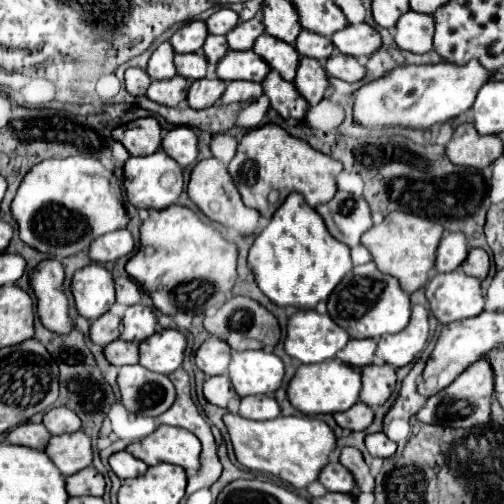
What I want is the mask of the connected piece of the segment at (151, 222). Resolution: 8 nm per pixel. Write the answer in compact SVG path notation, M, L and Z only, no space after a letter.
M172 204L164 210L148 210L148 220L140 226L138 252L126 262L126 272L164 314L202 314L206 308L224 304L226 292L236 282L238 250L208 222L202 222L190 208Z

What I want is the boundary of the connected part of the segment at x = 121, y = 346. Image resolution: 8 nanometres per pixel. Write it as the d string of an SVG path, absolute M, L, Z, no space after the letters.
M114 340L104 348L104 358L114 366L136 364L138 362L138 344L124 342L124 340Z

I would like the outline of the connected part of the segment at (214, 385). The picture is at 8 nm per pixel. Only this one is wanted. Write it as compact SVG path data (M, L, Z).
M212 376L204 380L204 396L210 404L226 408L228 402L236 396L228 376Z

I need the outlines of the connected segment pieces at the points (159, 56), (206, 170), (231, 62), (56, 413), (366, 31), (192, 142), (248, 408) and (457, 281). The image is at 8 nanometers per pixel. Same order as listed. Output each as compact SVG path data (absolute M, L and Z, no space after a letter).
M162 42L154 52L146 68L148 76L152 80L168 80L176 76L176 66L174 66L174 48L170 42Z
M208 158L208 160L200 160L192 172L190 172L190 182L188 182L188 198L202 210L202 214L206 218L210 218L212 222L218 222L226 228L234 228L238 230L242 236L252 236L258 232L258 222L260 222L260 212L256 212L254 208L244 206L240 192L236 188L236 184L232 182L232 178L228 176L226 164L216 160L216 158Z
M228 50L224 60L220 60L216 68L218 78L226 82L232 82L232 80L260 82L268 76L268 72L270 72L270 66L254 50L244 50L244 52Z
M52 408L44 414L42 424L48 428L50 434L66 434L80 430L80 418L70 408Z
M366 22L346 26L344 30L340 30L332 36L332 42L342 54L356 58L364 66L366 66L369 57L376 50L380 50L380 46L382 46L380 34Z
M176 126L162 138L160 148L168 156L172 156L180 164L180 168L186 168L186 166L194 164L194 160L198 156L198 138L192 128Z
M246 396L240 402L238 414L250 420L272 420L280 416L280 406L274 396Z
M454 270L448 274L436 274L426 290L430 312L440 324L472 318L484 310L484 298L480 292L480 280Z

